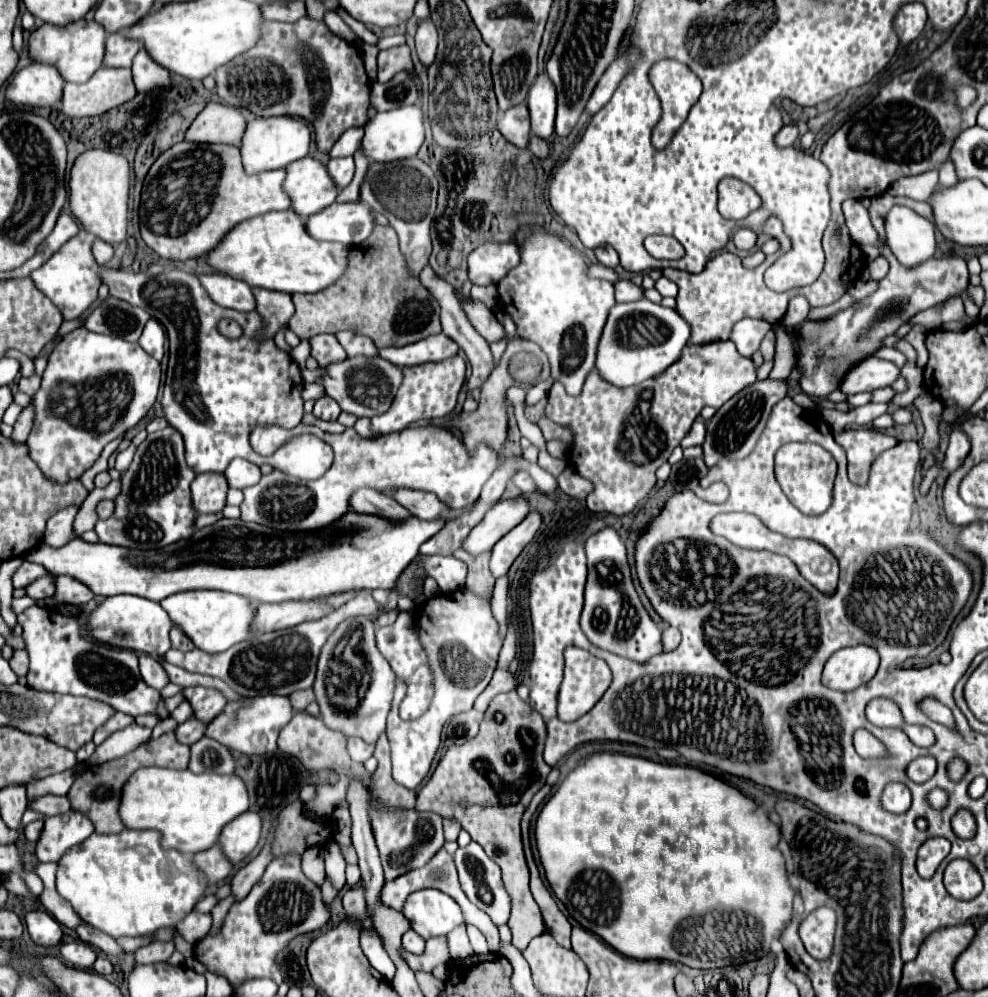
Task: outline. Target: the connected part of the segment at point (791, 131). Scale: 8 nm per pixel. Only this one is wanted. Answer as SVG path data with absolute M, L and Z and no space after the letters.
M782 126L780 132L774 136L774 144L776 144L778 148L794 146L796 140L798 140L798 128L796 128L796 126Z

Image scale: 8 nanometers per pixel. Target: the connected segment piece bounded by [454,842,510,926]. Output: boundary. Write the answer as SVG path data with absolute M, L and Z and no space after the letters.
M470 842L464 848L458 848L454 854L456 860L456 868L458 868L458 876L460 876L460 884L464 894L468 896L468 900L472 904L476 904L480 910L484 910L492 922L496 926L502 926L508 922L510 916L510 898L502 886L502 878L500 878L500 868L486 856L486 852L482 850L480 844Z

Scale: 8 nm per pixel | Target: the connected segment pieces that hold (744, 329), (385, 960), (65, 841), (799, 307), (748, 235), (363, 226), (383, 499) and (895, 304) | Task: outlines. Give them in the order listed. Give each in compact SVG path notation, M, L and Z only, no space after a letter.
M746 318L746 320L740 320L740 322L734 326L730 338L732 338L732 342L736 344L736 348L740 350L742 356L752 356L752 354L758 350L762 338L766 336L766 332L768 332L770 328L772 328L772 326L770 326L768 322L764 322L764 320Z
M364 928L362 934L360 934L360 944L362 944L362 950L366 954L370 964L384 976L385 979L391 980L394 977L396 968L394 963L385 952L382 943L378 942L378 936L376 932L370 928Z
M66 812L44 820L44 828L36 842L36 856L40 862L58 862L60 856L84 842L94 832L92 822L80 812Z
M794 296L790 300L790 306L788 306L788 312L784 316L784 324L786 326L798 326L804 322L804 318L808 316L810 308L808 308L808 300L804 300L804 296Z
M736 230L736 232L734 232L734 244L736 244L736 248L740 248L740 250L750 250L750 248L754 248L756 238L758 238L758 236L756 236L752 230Z
M362 202L352 204L330 204L324 212L306 218L304 228L316 240L340 242L346 246L360 244L372 232L372 210Z
M362 488L360 492L356 492L350 504L352 504L352 510L358 514L372 514L388 520L406 520L412 516L392 496L376 490L368 490L368 488Z
M844 200L842 212L846 216L846 226L860 246L876 246L880 250L880 256L884 256L890 262L890 272L886 278L880 280L878 290L854 306L840 310L826 322L804 322L800 326L800 336L796 342L798 346L798 366L804 368L804 374L800 378L802 392L808 396L824 398L832 390L838 390L842 376L860 360L868 358L874 350L878 350L882 344L880 340L884 336L890 336L896 332L898 326L906 324L908 318L918 314L920 310L926 310L936 304L944 304L950 298L960 296L968 288L968 268L964 258L938 258L938 260L926 260L924 264L918 264L914 268L902 266L890 248L880 240L878 232L874 230L868 210L858 200Z

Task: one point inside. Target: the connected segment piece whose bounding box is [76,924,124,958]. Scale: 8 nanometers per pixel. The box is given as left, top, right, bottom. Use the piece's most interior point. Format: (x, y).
(86, 933)

